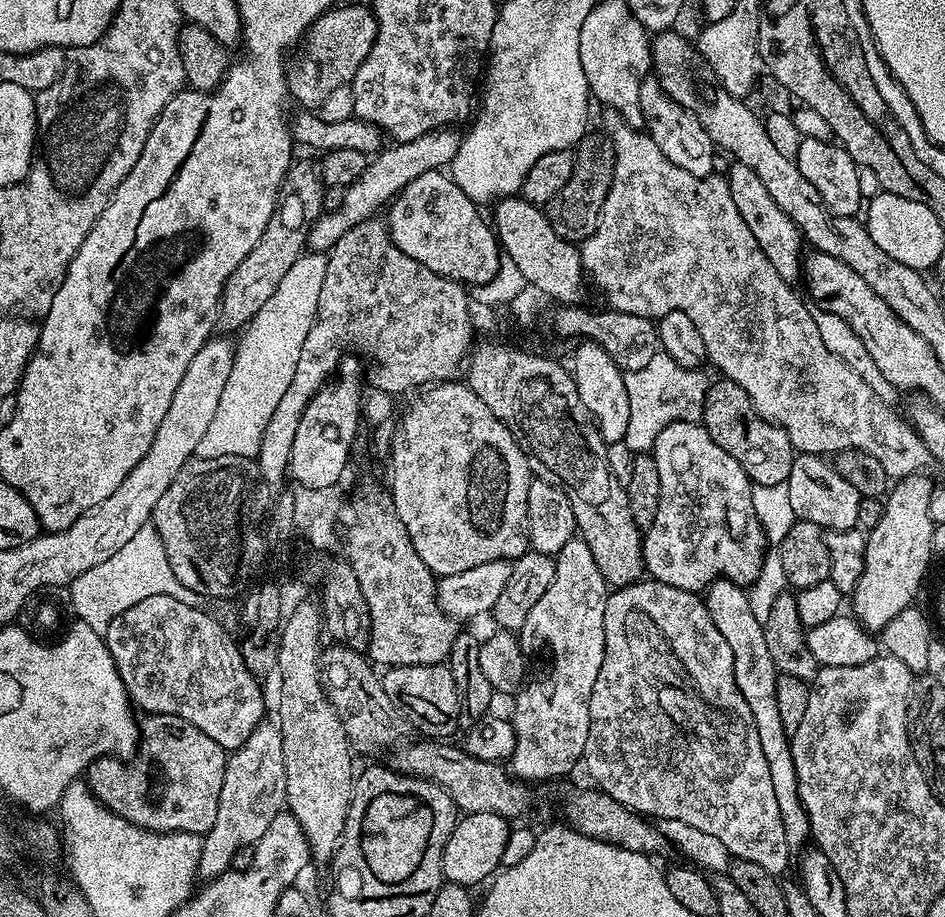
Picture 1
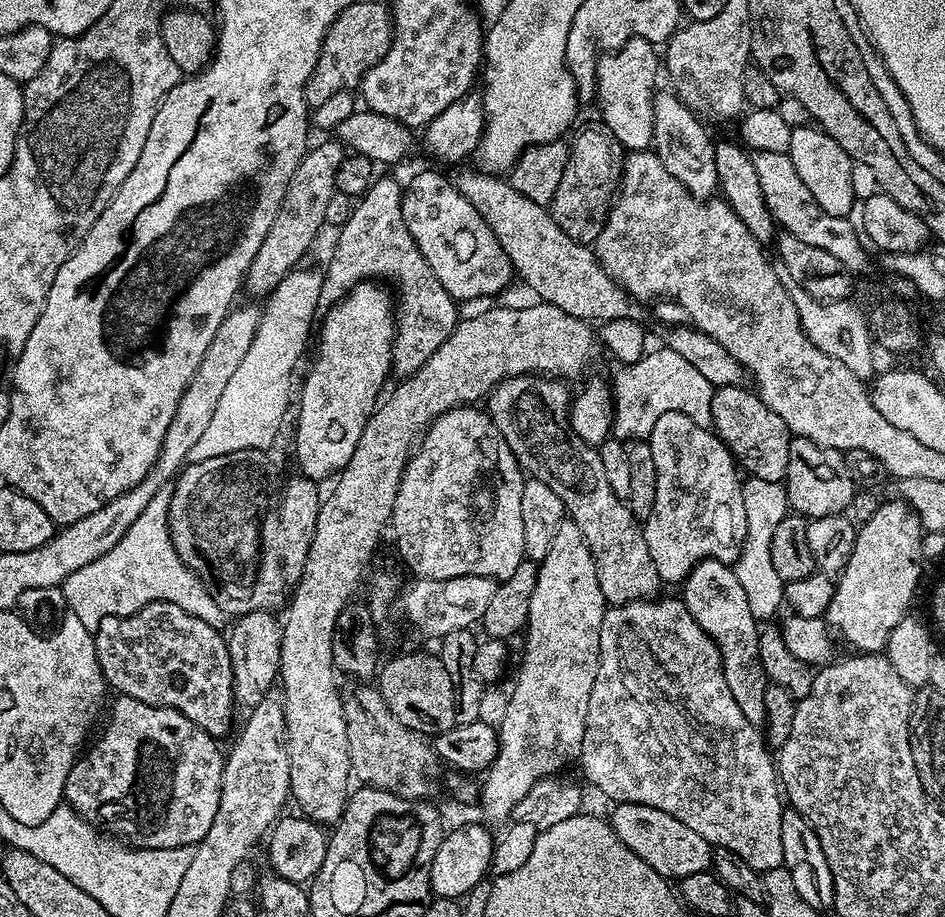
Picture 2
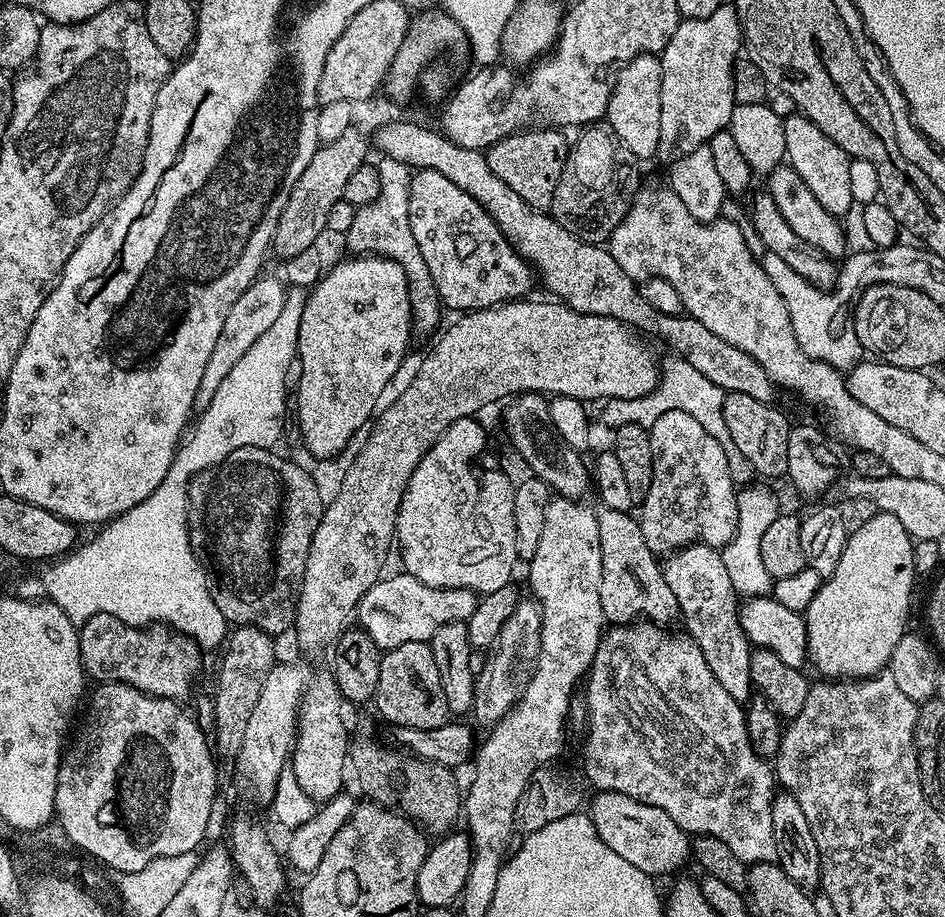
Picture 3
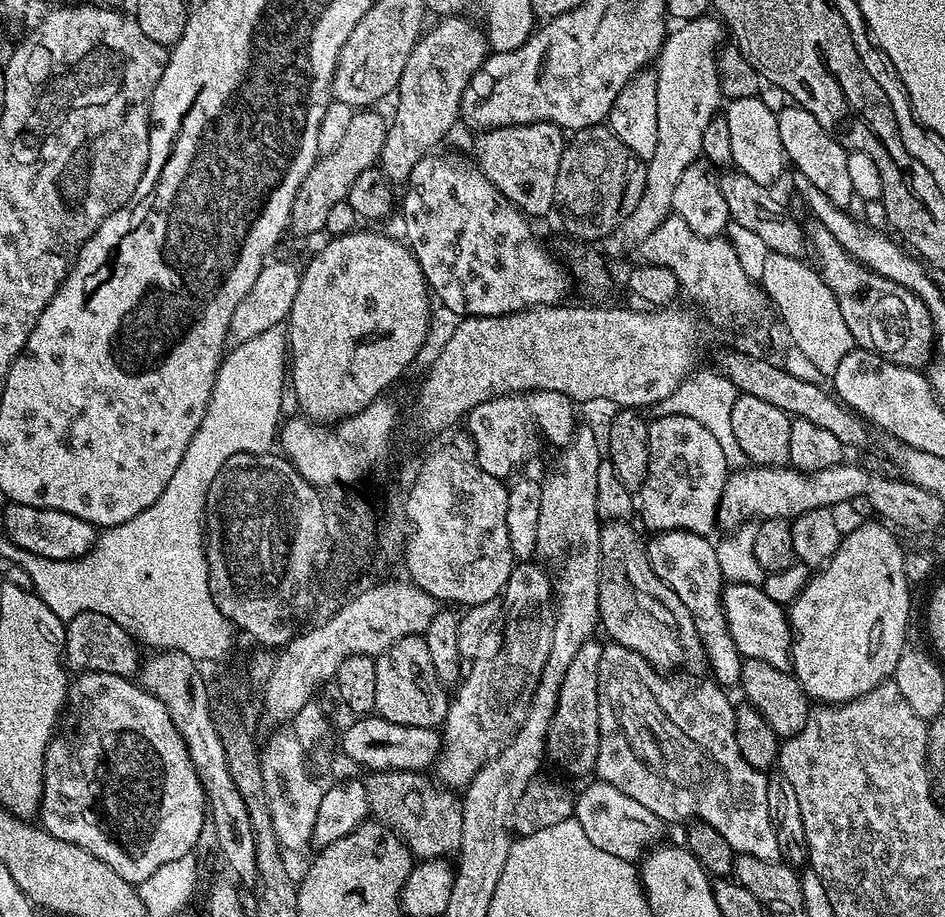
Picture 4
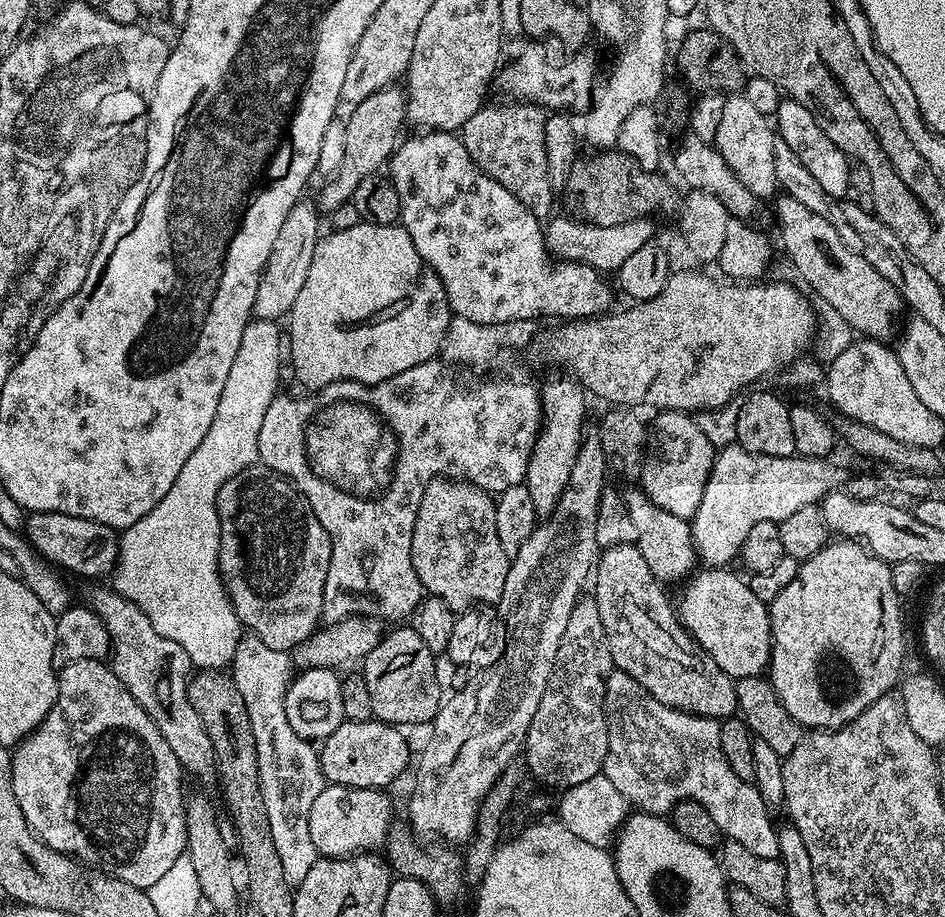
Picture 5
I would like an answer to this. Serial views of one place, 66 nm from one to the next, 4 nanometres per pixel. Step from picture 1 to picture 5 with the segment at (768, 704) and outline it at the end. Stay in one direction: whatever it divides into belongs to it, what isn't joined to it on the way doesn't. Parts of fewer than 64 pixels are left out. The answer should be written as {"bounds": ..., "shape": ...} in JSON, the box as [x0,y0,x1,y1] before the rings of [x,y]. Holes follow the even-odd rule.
{"bounds":[623,487,698,582],"shape":[[[635,487],[629,492],[625,491],[623,497],[630,510],[630,518],[634,522],[635,546],[642,554],[642,558],[646,558],[646,566],[650,566],[656,579],[661,582],[680,579],[683,581],[685,578],[691,577],[698,568],[698,553],[696,544],[692,541],[691,523],[654,506],[643,487]]]}

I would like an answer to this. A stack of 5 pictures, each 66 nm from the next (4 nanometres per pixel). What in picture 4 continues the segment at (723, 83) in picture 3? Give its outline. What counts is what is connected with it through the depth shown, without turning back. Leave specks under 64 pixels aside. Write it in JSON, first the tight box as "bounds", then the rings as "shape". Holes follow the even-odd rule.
{"bounds":[602,14,726,257],"shape":[[[712,14],[681,23],[665,35],[664,45],[654,64],[658,94],[658,146],[654,146],[654,158],[646,161],[646,186],[638,206],[634,206],[632,213],[602,241],[603,251],[609,257],[622,255],[631,240],[645,240],[651,232],[658,230],[667,216],[673,215],[674,189],[685,170],[697,163],[701,155],[702,134],[706,132],[706,126],[717,119],[719,112],[716,111],[722,108],[717,55],[725,40],[726,29]]]}

